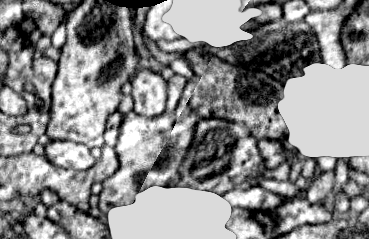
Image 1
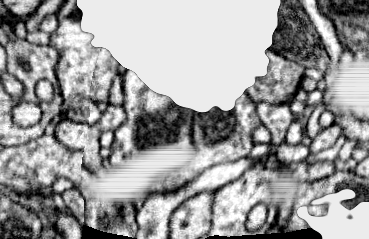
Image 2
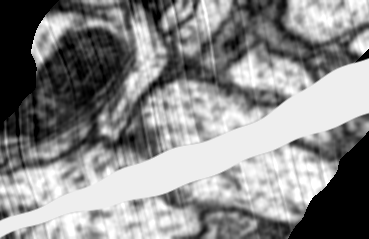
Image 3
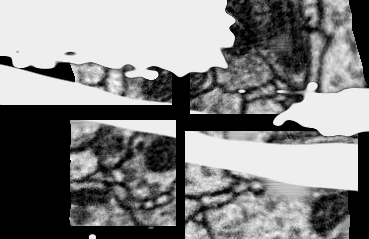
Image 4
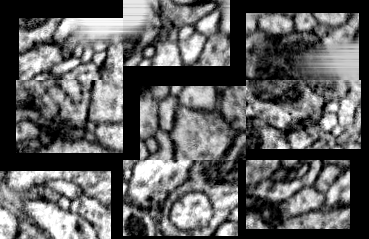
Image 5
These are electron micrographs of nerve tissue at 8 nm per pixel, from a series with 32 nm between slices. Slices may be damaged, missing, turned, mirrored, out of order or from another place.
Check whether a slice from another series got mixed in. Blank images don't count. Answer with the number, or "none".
3

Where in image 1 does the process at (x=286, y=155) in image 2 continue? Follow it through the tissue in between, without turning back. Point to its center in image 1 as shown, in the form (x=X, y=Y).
(x=287, y=189)

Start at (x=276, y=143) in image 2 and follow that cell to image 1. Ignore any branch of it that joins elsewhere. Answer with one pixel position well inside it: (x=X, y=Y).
(x=273, y=151)

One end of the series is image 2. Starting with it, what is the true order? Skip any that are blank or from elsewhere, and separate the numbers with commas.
2, 4, 1, 5

